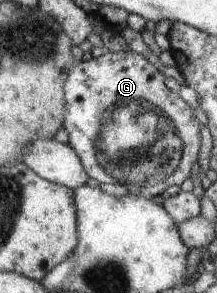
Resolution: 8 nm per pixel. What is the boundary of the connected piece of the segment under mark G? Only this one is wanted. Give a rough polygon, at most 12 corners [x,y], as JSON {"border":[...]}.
{"border":[[138,52],[79,61],[63,128],[88,177],[152,200],[200,123]]}

